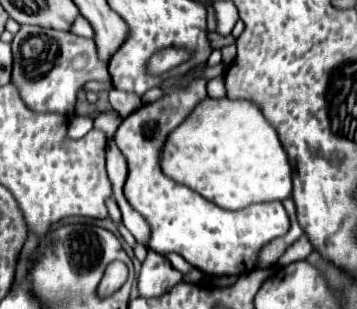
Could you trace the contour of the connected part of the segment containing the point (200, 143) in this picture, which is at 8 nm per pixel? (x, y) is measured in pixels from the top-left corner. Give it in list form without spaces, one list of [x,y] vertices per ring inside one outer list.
[[[206,97],[192,113],[188,121],[182,121],[164,143],[160,151],[160,169],[176,183],[186,185],[200,193],[204,199],[224,207],[224,209],[244,209],[252,203],[262,201],[282,201],[292,197],[292,167],[278,141],[278,133],[264,119],[262,111],[250,101],[230,101],[230,99],[210,99]]]

